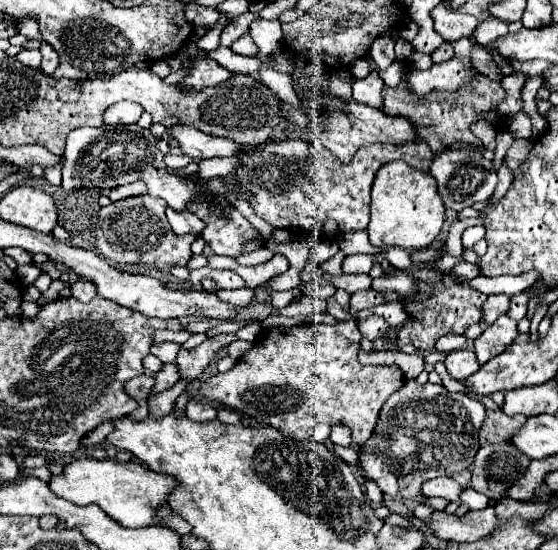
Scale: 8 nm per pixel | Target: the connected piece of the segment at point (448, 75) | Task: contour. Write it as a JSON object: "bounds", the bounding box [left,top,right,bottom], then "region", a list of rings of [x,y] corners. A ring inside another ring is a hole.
{"bounds":[410,38,478,96],"region":[[[464,38],[464,42],[454,42],[454,58],[442,64],[434,64],[430,70],[412,70],[410,72],[410,90],[418,96],[424,96],[432,90],[448,90],[454,92],[468,84],[472,76],[478,72],[470,66],[470,50],[472,42]],[[460,44],[460,50],[456,48]]]}

